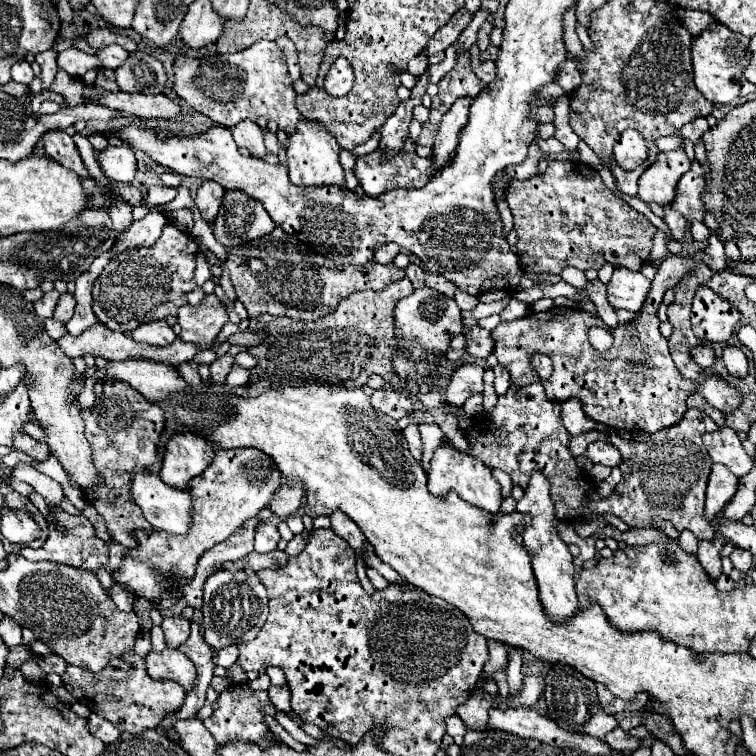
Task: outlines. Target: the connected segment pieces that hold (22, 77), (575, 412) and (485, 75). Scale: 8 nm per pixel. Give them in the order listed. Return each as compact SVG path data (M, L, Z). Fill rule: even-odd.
M26 60L16 62L12 66L12 80L14 82L20 82L20 84L26 84L28 86L32 82L32 78L34 78L34 70L32 70L32 66Z
M568 398L560 402L560 420L572 436L588 432L588 430L596 430L596 422L584 414L578 398Z
M474 44L472 48L470 48L470 64L472 64L472 70L474 70L474 74L482 80L482 82L492 82L492 80L496 79L496 66L492 61L483 62L482 58L480 58L480 50L478 50L478 46Z

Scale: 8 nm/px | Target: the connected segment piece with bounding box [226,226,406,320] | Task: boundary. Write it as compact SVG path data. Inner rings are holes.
M274 228L268 236L242 244L242 248L230 248L226 252L226 268L230 272L232 286L238 300L244 304L248 318L260 314L288 316L292 320L316 320L336 310L340 300L360 290L382 290L390 282L406 276L404 270L394 264L370 262L364 268L342 264L338 256L326 258L310 252L304 244L296 242L282 228Z

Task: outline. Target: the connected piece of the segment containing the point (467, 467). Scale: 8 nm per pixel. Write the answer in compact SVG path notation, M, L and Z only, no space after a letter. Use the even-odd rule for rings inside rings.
M448 444L448 446L438 446L436 448L430 464L432 464L432 468L428 472L428 490L434 496L444 498L444 496L448 496L450 490L454 490L468 504L472 504L472 506L476 506L476 508L480 508L488 514L498 514L500 504L502 504L500 484L492 476L492 470L484 462L480 462L480 460L476 460L476 458L472 458L472 456L468 456L468 454L456 450L454 446Z

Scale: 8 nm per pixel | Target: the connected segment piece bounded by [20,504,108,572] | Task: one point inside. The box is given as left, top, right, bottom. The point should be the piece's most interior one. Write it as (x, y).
(72, 540)

